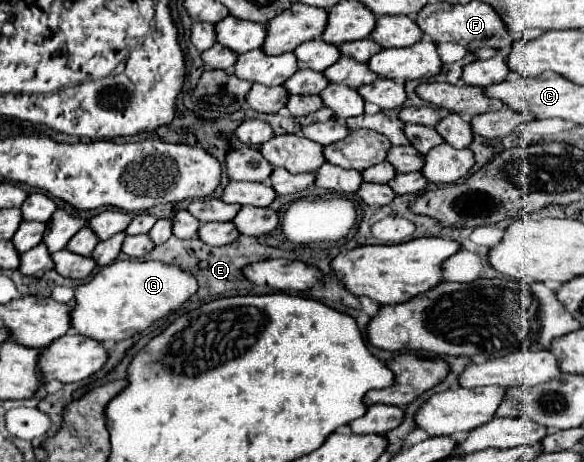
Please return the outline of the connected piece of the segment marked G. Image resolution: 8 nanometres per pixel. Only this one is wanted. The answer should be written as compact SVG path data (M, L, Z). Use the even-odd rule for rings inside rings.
M115 261L103 269L89 281L75 289L75 305L73 305L73 329L77 333L93 337L97 341L121 341L133 337L145 329L149 329L155 321L167 317L171 311L177 311L191 295L197 293L197 279L191 271L167 265L161 261Z

